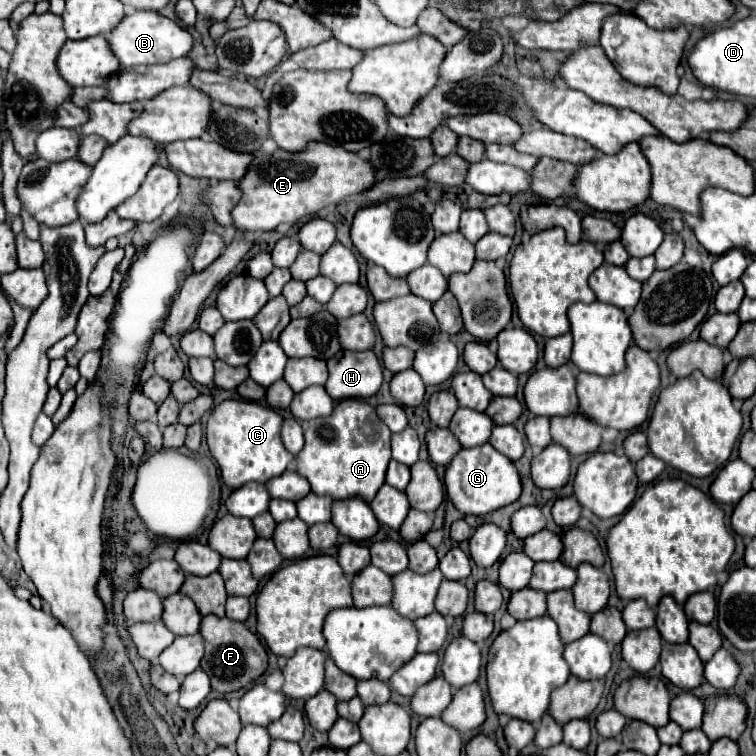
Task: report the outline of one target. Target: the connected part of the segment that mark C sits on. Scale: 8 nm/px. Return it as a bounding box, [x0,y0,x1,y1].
[206,400,294,490]

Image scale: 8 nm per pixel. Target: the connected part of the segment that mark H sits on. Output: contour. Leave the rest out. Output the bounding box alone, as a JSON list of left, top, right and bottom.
[324,350,382,400]

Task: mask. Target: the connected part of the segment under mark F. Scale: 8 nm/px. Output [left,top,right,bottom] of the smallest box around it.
[200,616,268,692]

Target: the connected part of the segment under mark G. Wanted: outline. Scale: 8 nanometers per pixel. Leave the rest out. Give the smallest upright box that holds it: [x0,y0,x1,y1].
[444,444,522,516]

